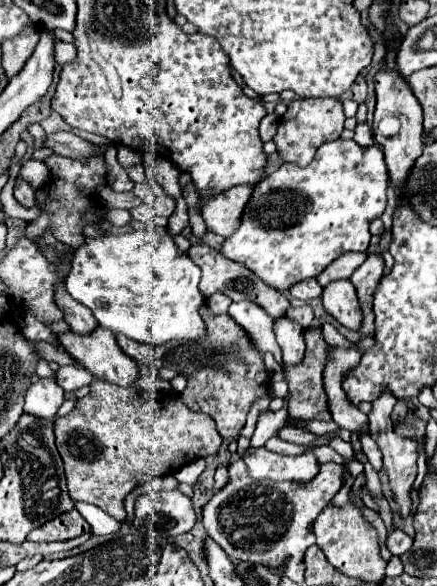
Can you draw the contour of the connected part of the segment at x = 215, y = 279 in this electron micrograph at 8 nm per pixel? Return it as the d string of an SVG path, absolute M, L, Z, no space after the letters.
M193 244L187 254L189 254L189 258L203 270L201 284L199 284L199 290L203 292L203 296L211 296L211 294L215 294L215 292L223 292L223 294L231 296L233 302L249 300L249 302L259 304L269 316L283 316L285 310L289 308L287 296L281 294L279 290L275 290L273 286L265 284L259 276L255 276L253 270L249 270L247 266L243 266L243 262L229 260L229 258L221 256L217 250L209 248L207 244Z

